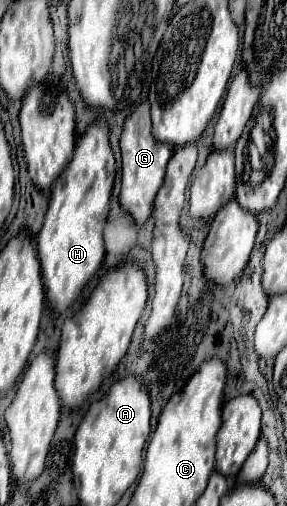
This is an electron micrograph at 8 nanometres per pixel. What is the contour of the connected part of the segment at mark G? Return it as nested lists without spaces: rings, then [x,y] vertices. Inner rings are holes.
[[[141,103],[123,125],[121,133],[121,157],[123,157],[123,169],[121,169],[121,207],[133,215],[137,225],[143,225],[153,209],[153,199],[163,185],[165,165],[171,157],[171,145],[159,143],[151,135],[151,119],[149,119],[149,103]]]

